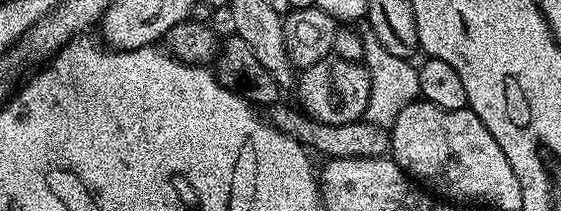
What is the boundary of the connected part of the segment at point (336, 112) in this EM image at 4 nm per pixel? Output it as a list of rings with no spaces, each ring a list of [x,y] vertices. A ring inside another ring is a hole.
[[[333,55],[303,69],[294,84],[294,93],[300,99],[299,107],[313,120],[323,124],[349,124],[361,119],[367,108],[370,90],[371,74],[363,63],[346,62],[346,58]]]

